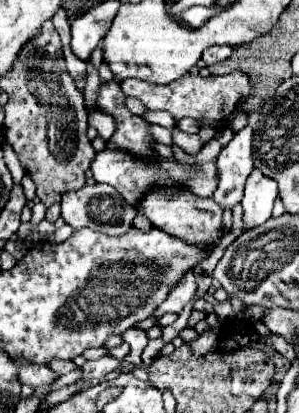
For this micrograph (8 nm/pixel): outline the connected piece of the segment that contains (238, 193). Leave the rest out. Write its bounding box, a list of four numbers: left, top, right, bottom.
[212,107,262,207]

